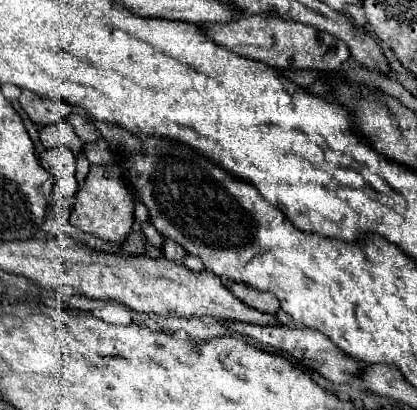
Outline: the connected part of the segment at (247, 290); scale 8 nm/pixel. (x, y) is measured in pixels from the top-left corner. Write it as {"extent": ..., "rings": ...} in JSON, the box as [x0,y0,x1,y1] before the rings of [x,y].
{"extent":[226,280,280,314],"rings":[[[232,280],[226,284],[230,288],[230,292],[242,300],[244,304],[260,310],[260,312],[268,312],[268,314],[276,314],[280,310],[280,302],[276,300],[274,294],[270,292],[260,292],[256,288],[250,288],[248,284],[234,284]]]}

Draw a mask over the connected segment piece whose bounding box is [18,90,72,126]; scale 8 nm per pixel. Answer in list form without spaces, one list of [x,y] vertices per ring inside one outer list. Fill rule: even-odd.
[[[22,90],[18,102],[36,126],[52,126],[52,124],[64,120],[66,116],[70,116],[70,112],[72,112],[72,108],[66,106],[66,102],[44,100],[40,96],[34,96],[28,90]]]

